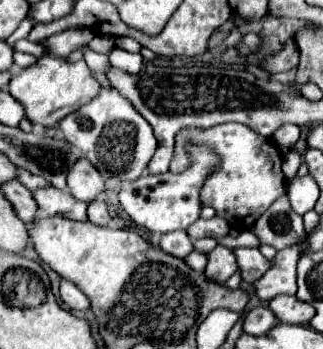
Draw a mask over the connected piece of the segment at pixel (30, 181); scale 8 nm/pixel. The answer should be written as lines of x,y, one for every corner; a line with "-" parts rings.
20,167
17,169
17,179
32,192
35,191
35,189
50,186
50,183
47,182
43,177
33,175

